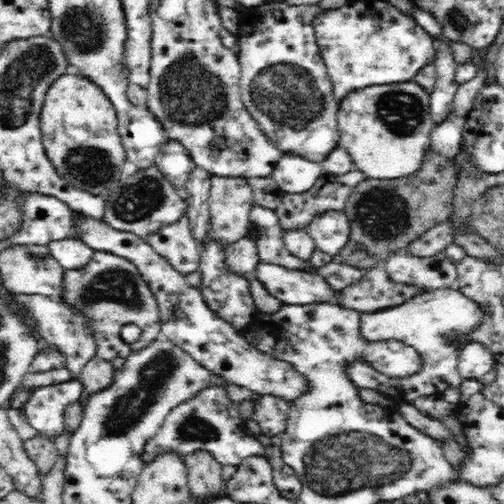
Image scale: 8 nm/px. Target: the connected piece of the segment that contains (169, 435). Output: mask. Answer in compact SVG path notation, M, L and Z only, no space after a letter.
M224 388L204 389L198 393L192 401L186 401L172 409L159 428L154 440L146 446L143 459L146 463L157 454L158 451L176 450L184 457L196 450L208 450L212 456L223 466L238 466L244 458L262 456L268 459L273 468L273 481L280 495L293 503L300 498L302 483L293 472L293 468L285 464L281 457L281 449L273 446L264 446L254 436L248 436L243 431L244 421L238 413L238 403L230 400L228 392Z

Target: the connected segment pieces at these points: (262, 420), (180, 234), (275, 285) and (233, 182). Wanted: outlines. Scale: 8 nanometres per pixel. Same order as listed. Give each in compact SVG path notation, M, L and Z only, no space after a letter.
M261 395L254 402L254 413L250 418L256 419L261 432L271 437L286 430L288 409L289 401L272 395Z
M187 212L181 216L179 222L166 226L155 236L146 238L146 242L182 275L199 270L201 244L196 241Z
M258 263L256 277L272 296L293 305L339 304L340 292L330 288L317 273L288 270L278 265Z
M216 177L211 180L208 201L212 231L228 246L249 235L255 194L245 178Z

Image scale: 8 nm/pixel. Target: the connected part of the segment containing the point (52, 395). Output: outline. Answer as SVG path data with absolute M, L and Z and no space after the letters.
M78 378L36 388L21 408L28 424L44 437L58 437L66 431L67 406L83 402L83 384Z

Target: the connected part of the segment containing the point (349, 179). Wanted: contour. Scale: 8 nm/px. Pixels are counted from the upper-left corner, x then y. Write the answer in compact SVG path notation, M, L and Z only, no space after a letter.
M355 169L341 175L330 175L324 172L314 183L314 186L303 193L284 193L280 206L276 208L283 229L304 229L310 222L328 211L343 211L346 207L347 198L352 194L356 185L359 185L368 175L360 169Z

